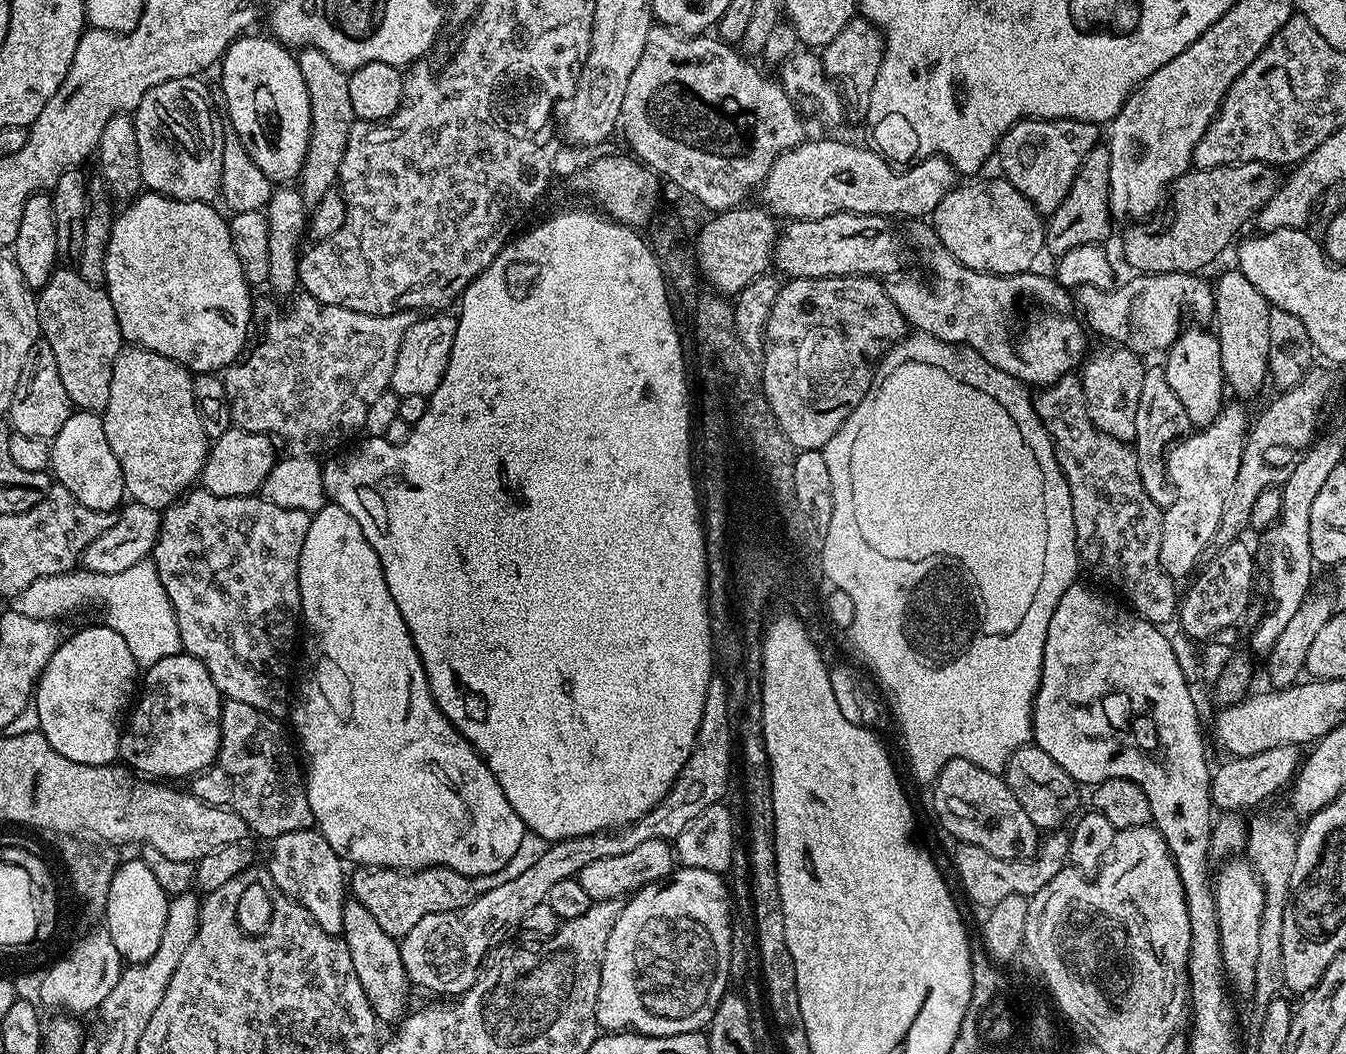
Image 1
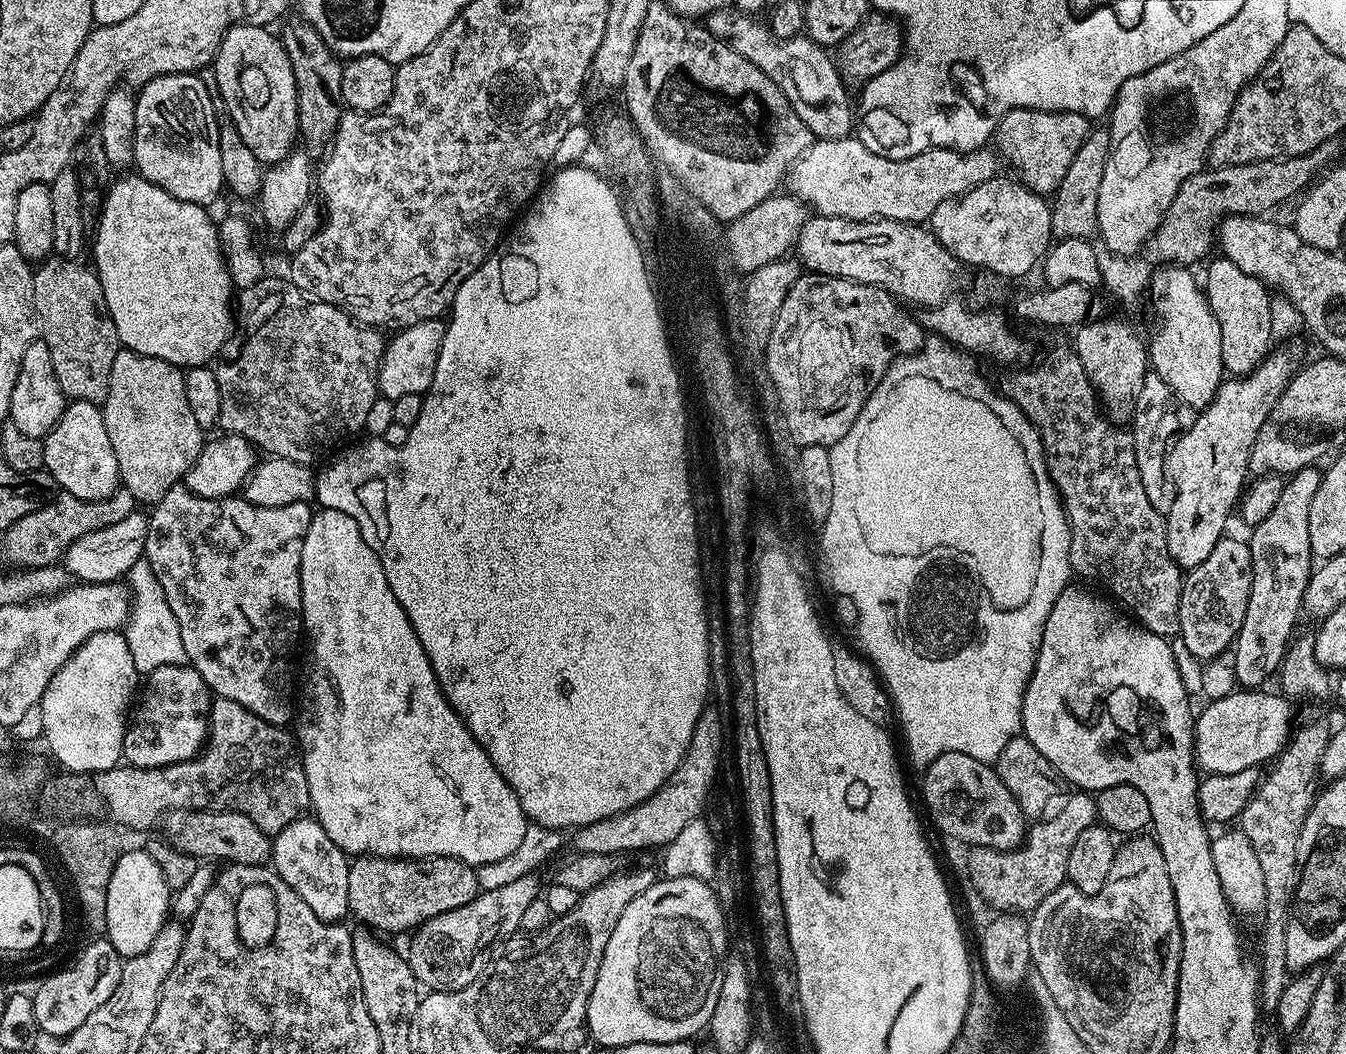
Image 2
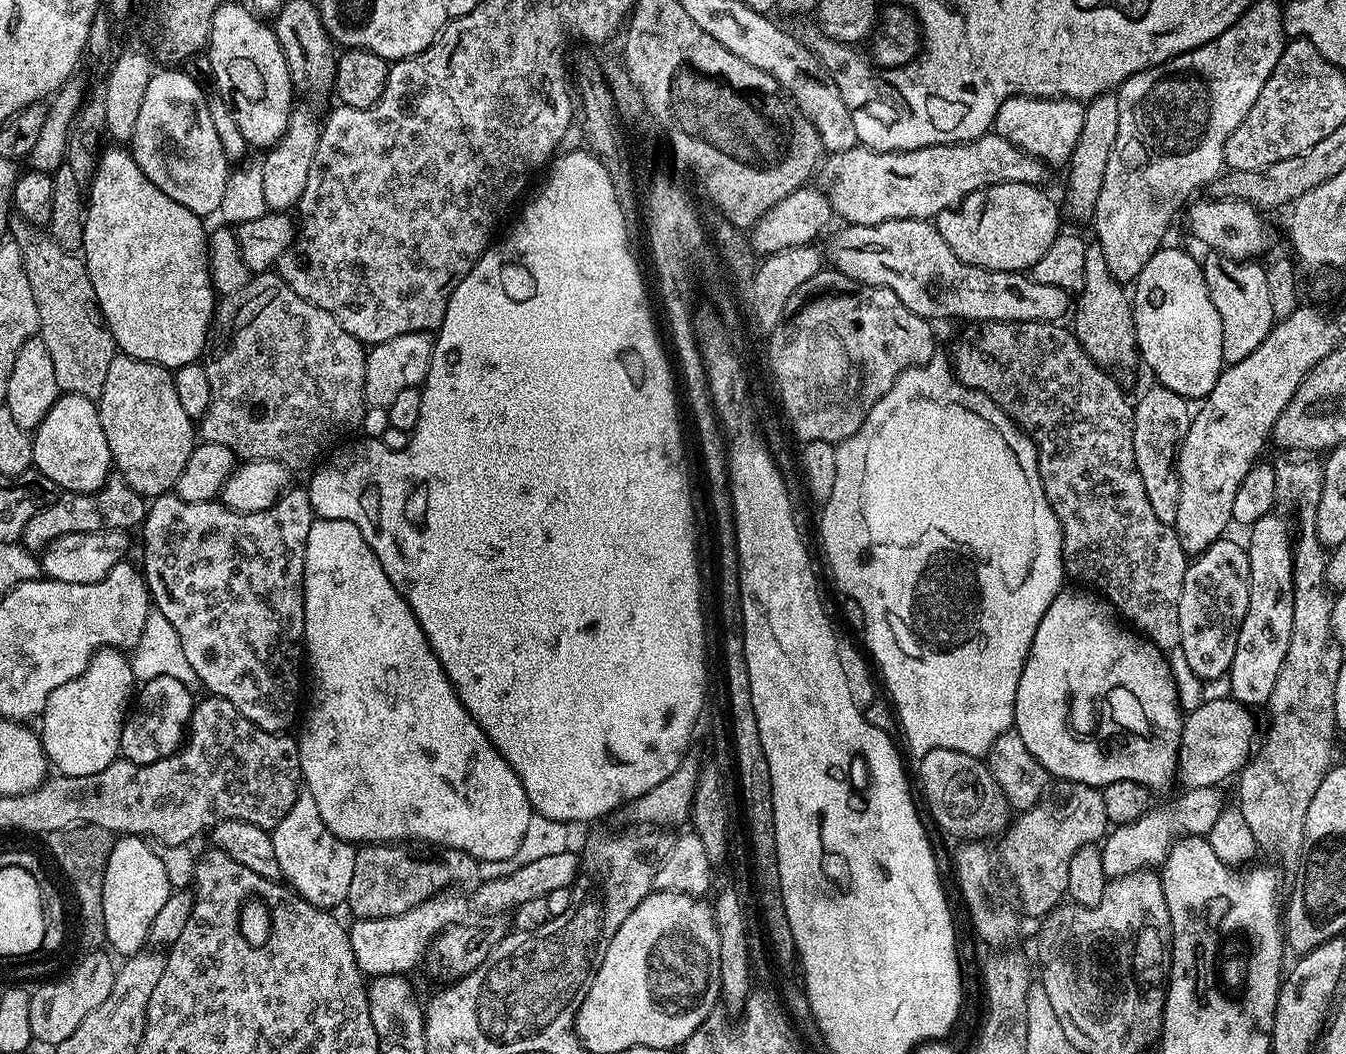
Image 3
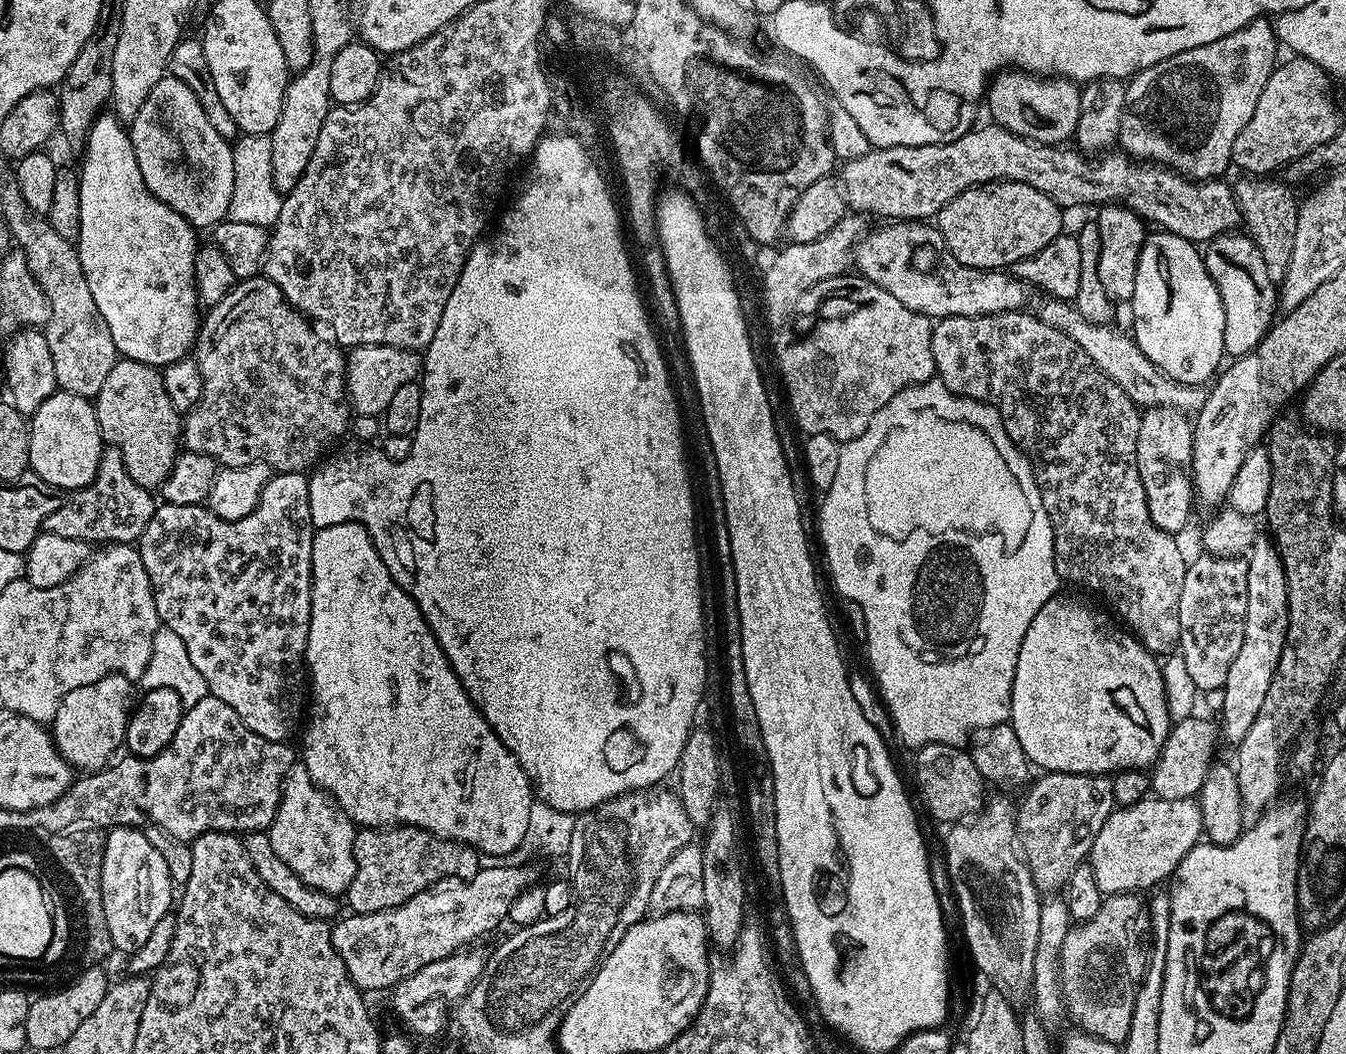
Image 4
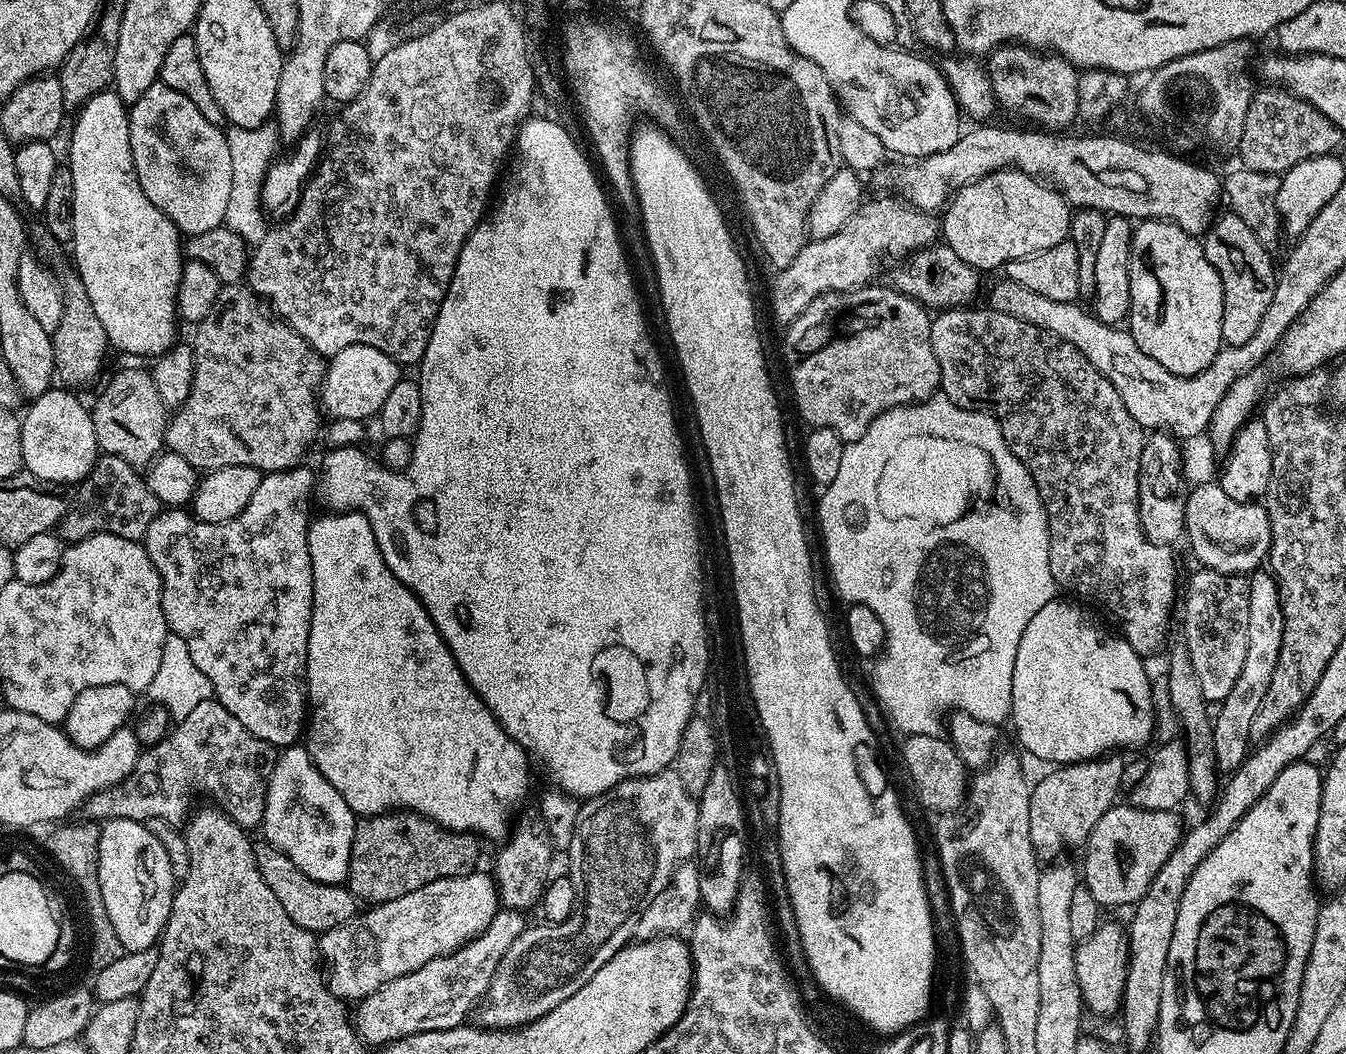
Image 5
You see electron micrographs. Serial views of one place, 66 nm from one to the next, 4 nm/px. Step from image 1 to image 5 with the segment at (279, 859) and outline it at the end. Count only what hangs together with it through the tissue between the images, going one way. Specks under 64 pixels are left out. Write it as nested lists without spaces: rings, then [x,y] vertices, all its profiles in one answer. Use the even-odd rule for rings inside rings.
[[[289,746],[276,757],[276,765],[270,774],[270,782],[266,790],[266,806],[264,807],[264,831],[263,839],[273,844],[302,874],[314,878],[314,882],[323,884],[344,884],[348,878],[348,867],[350,866],[351,843],[354,842],[355,826],[358,817],[356,813],[346,806],[346,798],[322,778],[318,766],[310,758],[307,747]]]

